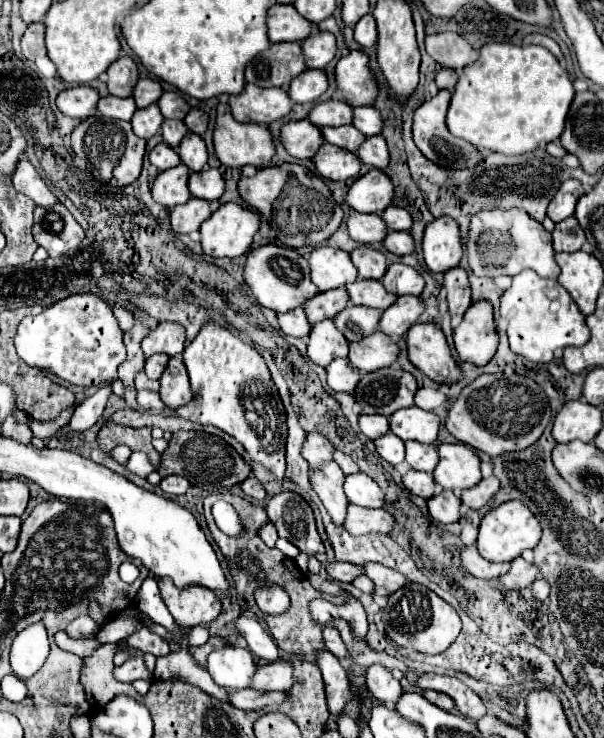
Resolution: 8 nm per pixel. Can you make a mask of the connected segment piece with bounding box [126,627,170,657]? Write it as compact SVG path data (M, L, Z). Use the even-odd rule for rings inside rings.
M140 627L138 631L134 631L134 633L126 639L126 643L128 643L128 647L140 649L142 653L152 653L152 655L156 655L156 657L164 657L164 655L170 653L170 645L168 645L162 637L150 633L146 627Z

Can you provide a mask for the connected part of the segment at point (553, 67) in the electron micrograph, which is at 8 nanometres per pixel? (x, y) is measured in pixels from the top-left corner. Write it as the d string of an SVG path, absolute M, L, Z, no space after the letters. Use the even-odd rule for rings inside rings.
M488 43L480 47L478 61L460 71L448 107L446 125L454 137L464 139L478 149L496 151L502 155L530 153L540 143L550 143L560 137L572 97L574 97L574 87L568 79L568 73L558 65L556 57L548 49L534 45L522 47L512 43Z

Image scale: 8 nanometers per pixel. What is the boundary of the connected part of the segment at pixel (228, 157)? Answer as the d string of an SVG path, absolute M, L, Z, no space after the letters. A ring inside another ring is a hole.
M226 97L220 99L218 109L216 109L216 127L214 127L214 151L216 157L220 159L222 165L226 167L242 167L242 165L254 165L254 167L268 167L270 159L274 155L274 145L272 145L272 137L266 125L258 125L258 123L238 123L232 113L230 107L226 105Z

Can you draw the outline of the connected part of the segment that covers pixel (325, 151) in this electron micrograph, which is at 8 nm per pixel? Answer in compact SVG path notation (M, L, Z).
M324 143L316 151L312 161L314 161L316 173L320 177L332 179L332 181L344 181L344 179L358 177L358 171L362 165L354 153L340 149L336 145L330 145L330 143Z

